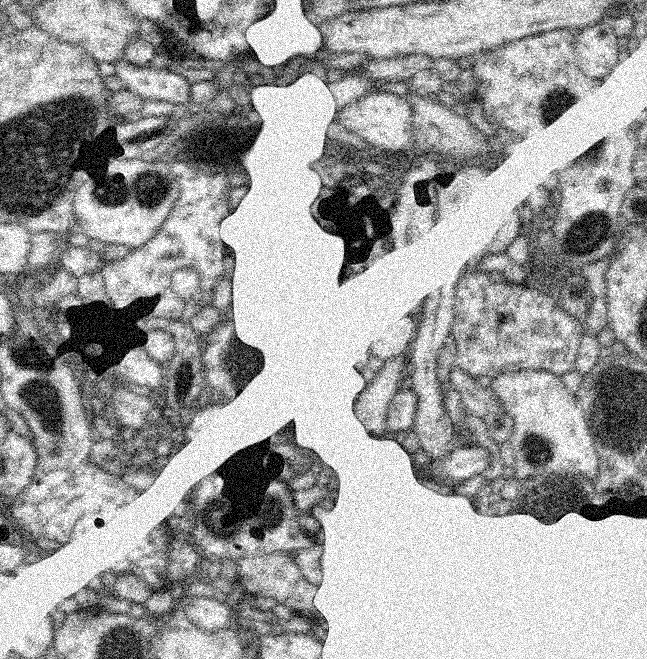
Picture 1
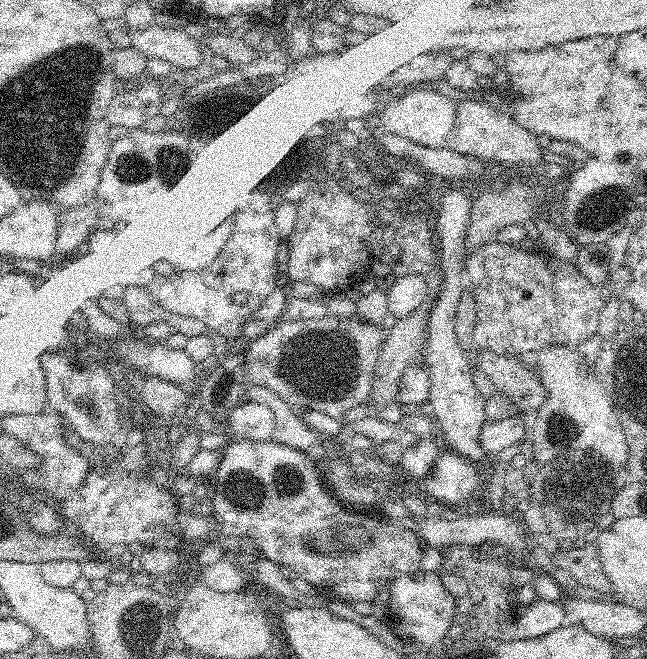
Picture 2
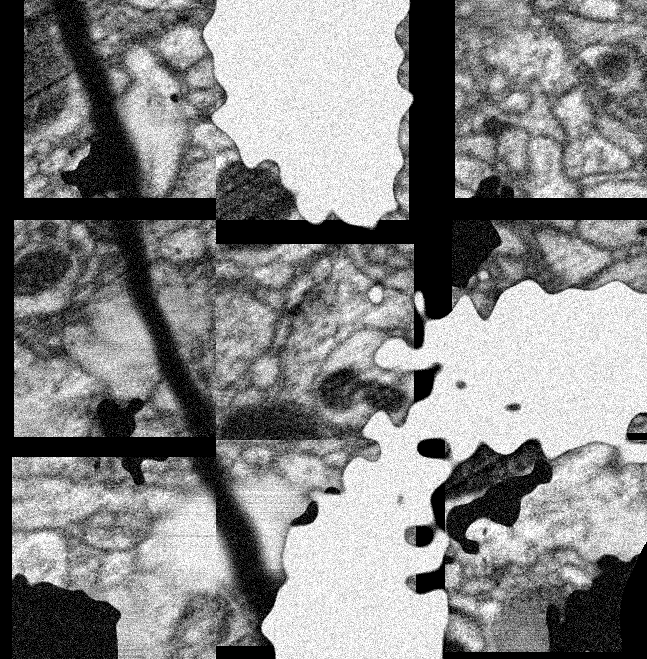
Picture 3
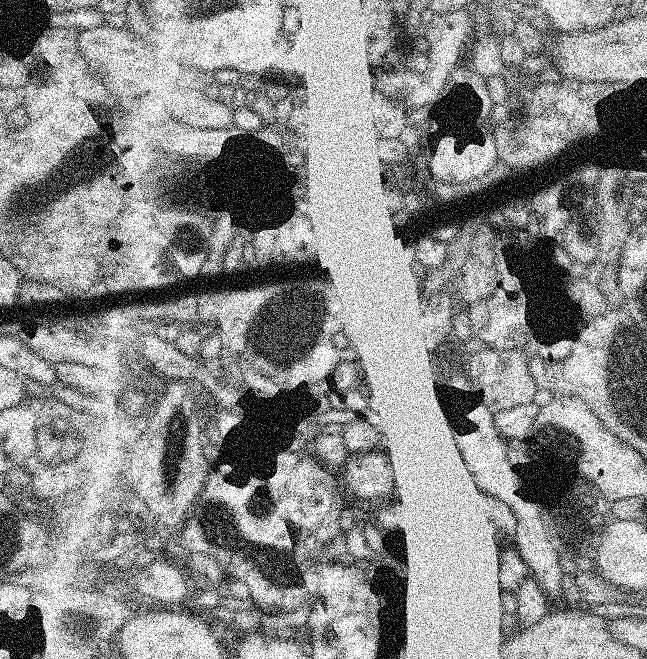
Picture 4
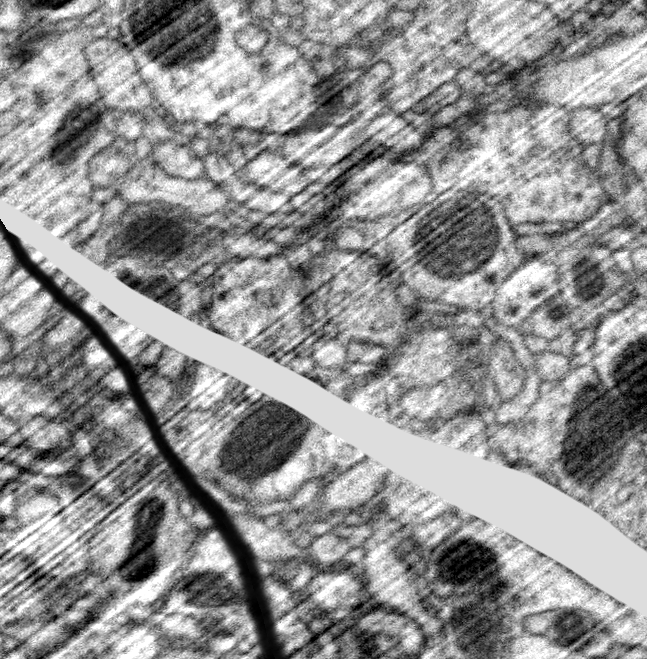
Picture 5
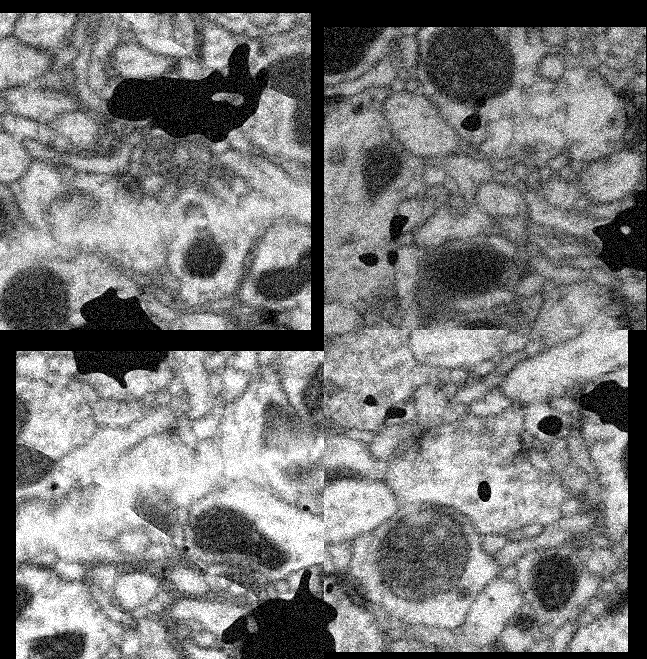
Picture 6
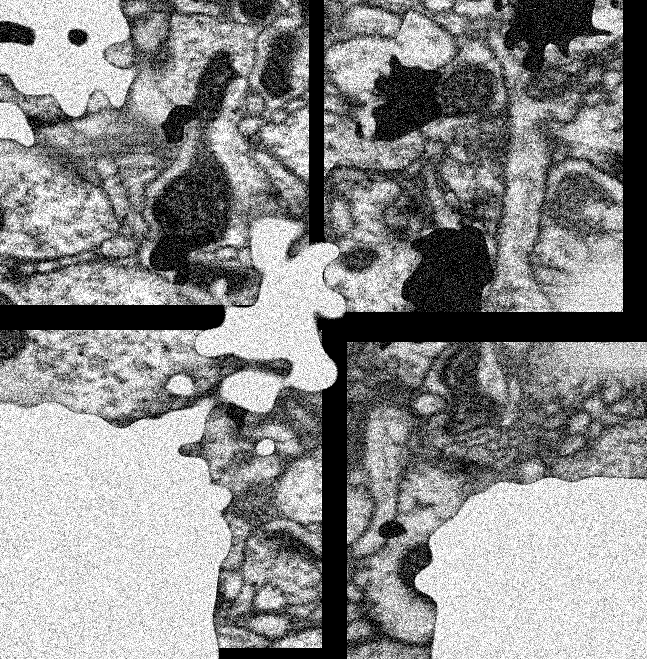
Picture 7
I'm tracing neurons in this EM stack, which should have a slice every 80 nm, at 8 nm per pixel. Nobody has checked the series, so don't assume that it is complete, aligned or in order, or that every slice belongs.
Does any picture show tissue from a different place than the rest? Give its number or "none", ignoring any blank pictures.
7

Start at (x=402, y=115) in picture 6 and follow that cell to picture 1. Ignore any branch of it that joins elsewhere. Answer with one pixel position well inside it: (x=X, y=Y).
(x=102, y=25)

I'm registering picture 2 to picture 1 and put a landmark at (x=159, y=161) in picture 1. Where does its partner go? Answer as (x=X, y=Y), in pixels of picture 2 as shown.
(x=170, y=130)

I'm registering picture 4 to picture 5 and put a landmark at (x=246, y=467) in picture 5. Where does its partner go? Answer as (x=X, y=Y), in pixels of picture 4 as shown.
(x=280, y=345)

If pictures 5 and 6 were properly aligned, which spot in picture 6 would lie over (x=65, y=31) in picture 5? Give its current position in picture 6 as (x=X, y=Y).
(x=353, y=93)

